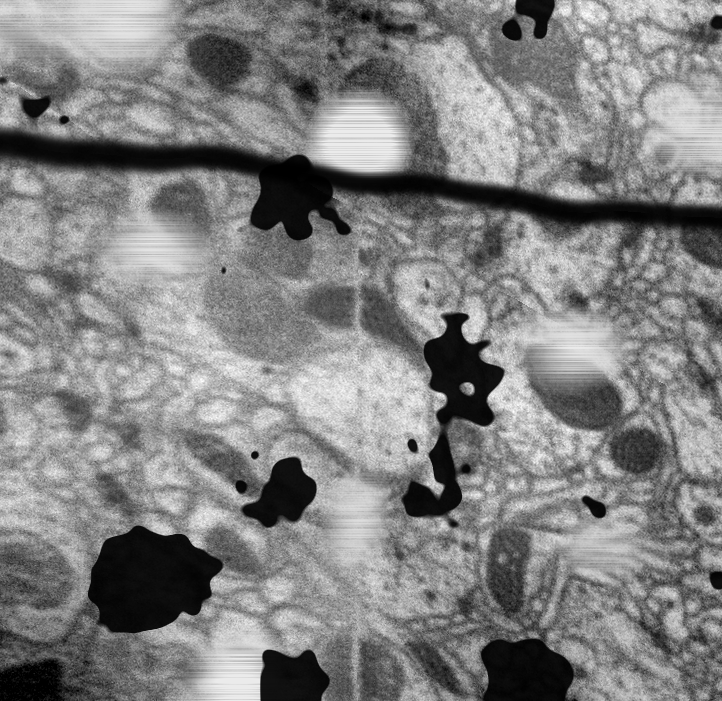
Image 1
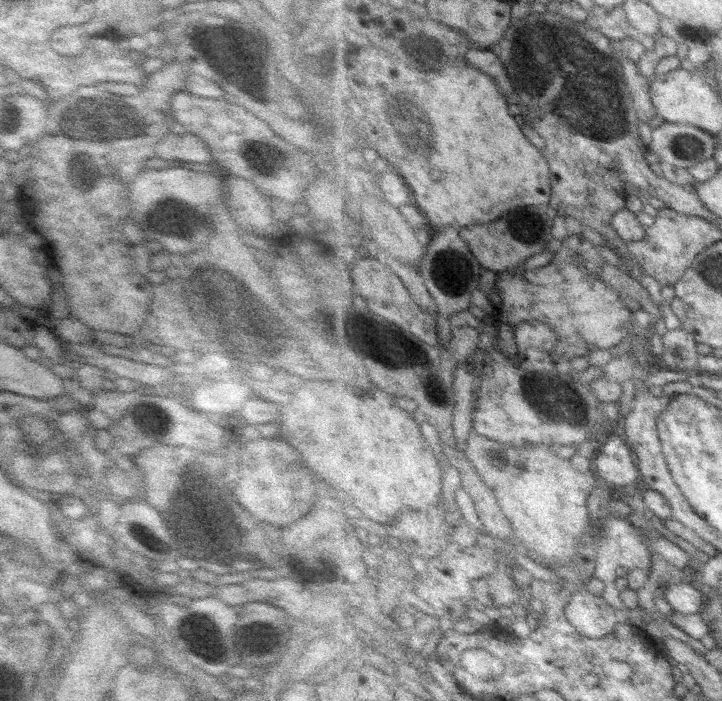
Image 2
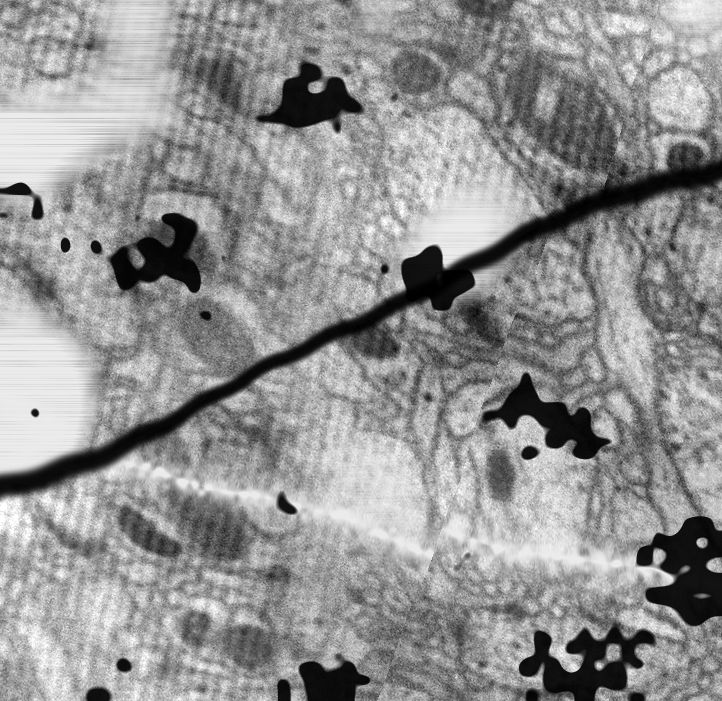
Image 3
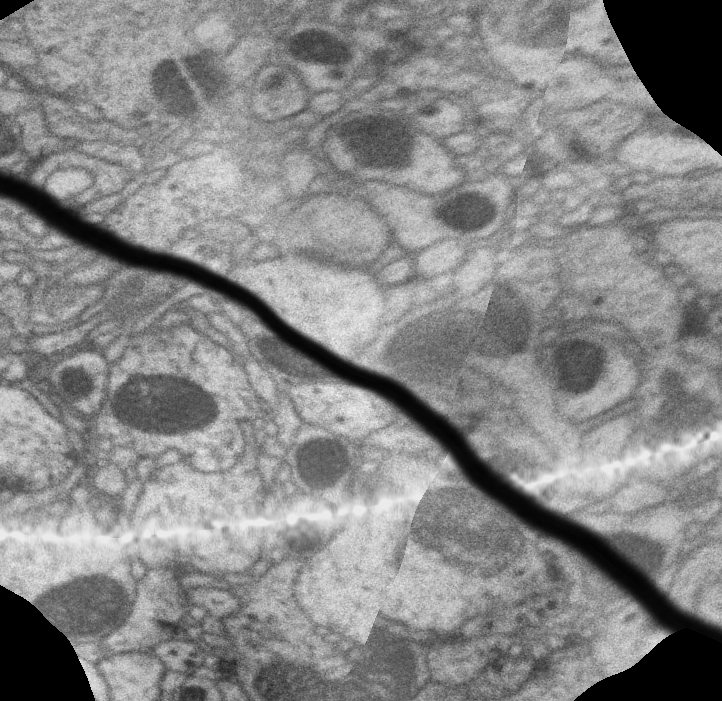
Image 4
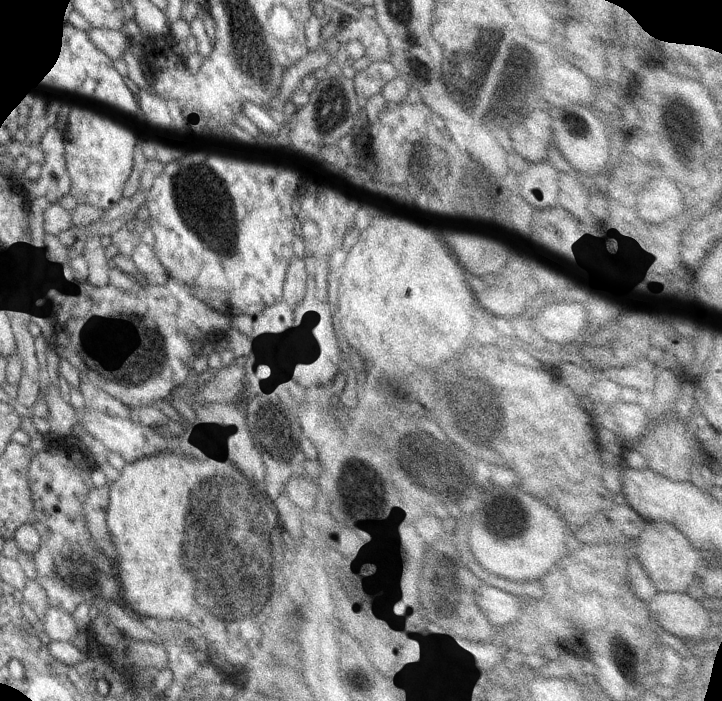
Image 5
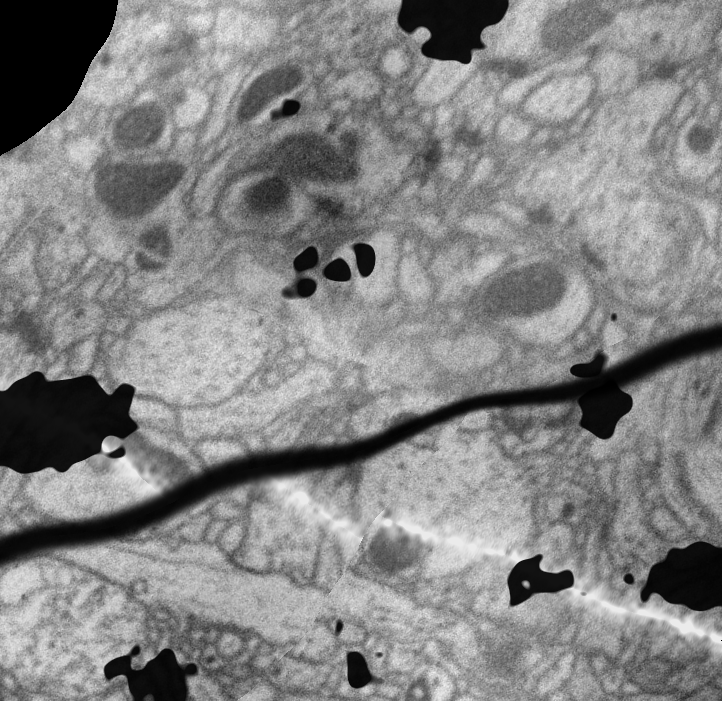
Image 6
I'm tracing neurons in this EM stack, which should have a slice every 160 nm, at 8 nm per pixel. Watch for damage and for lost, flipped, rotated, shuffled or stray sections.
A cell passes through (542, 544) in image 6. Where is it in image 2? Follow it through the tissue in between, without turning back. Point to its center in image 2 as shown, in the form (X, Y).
(487, 61)

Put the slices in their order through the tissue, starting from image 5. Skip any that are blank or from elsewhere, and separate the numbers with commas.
5, 1, 4, 2, 3, 6

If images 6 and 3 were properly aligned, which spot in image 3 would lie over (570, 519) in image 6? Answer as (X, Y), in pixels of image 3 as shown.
(437, 88)

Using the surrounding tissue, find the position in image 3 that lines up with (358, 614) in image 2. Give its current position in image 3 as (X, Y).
(362, 623)

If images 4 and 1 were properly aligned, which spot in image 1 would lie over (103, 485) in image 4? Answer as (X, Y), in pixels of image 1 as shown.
(628, 328)

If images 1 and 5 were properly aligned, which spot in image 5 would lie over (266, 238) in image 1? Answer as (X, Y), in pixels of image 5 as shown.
(431, 477)

